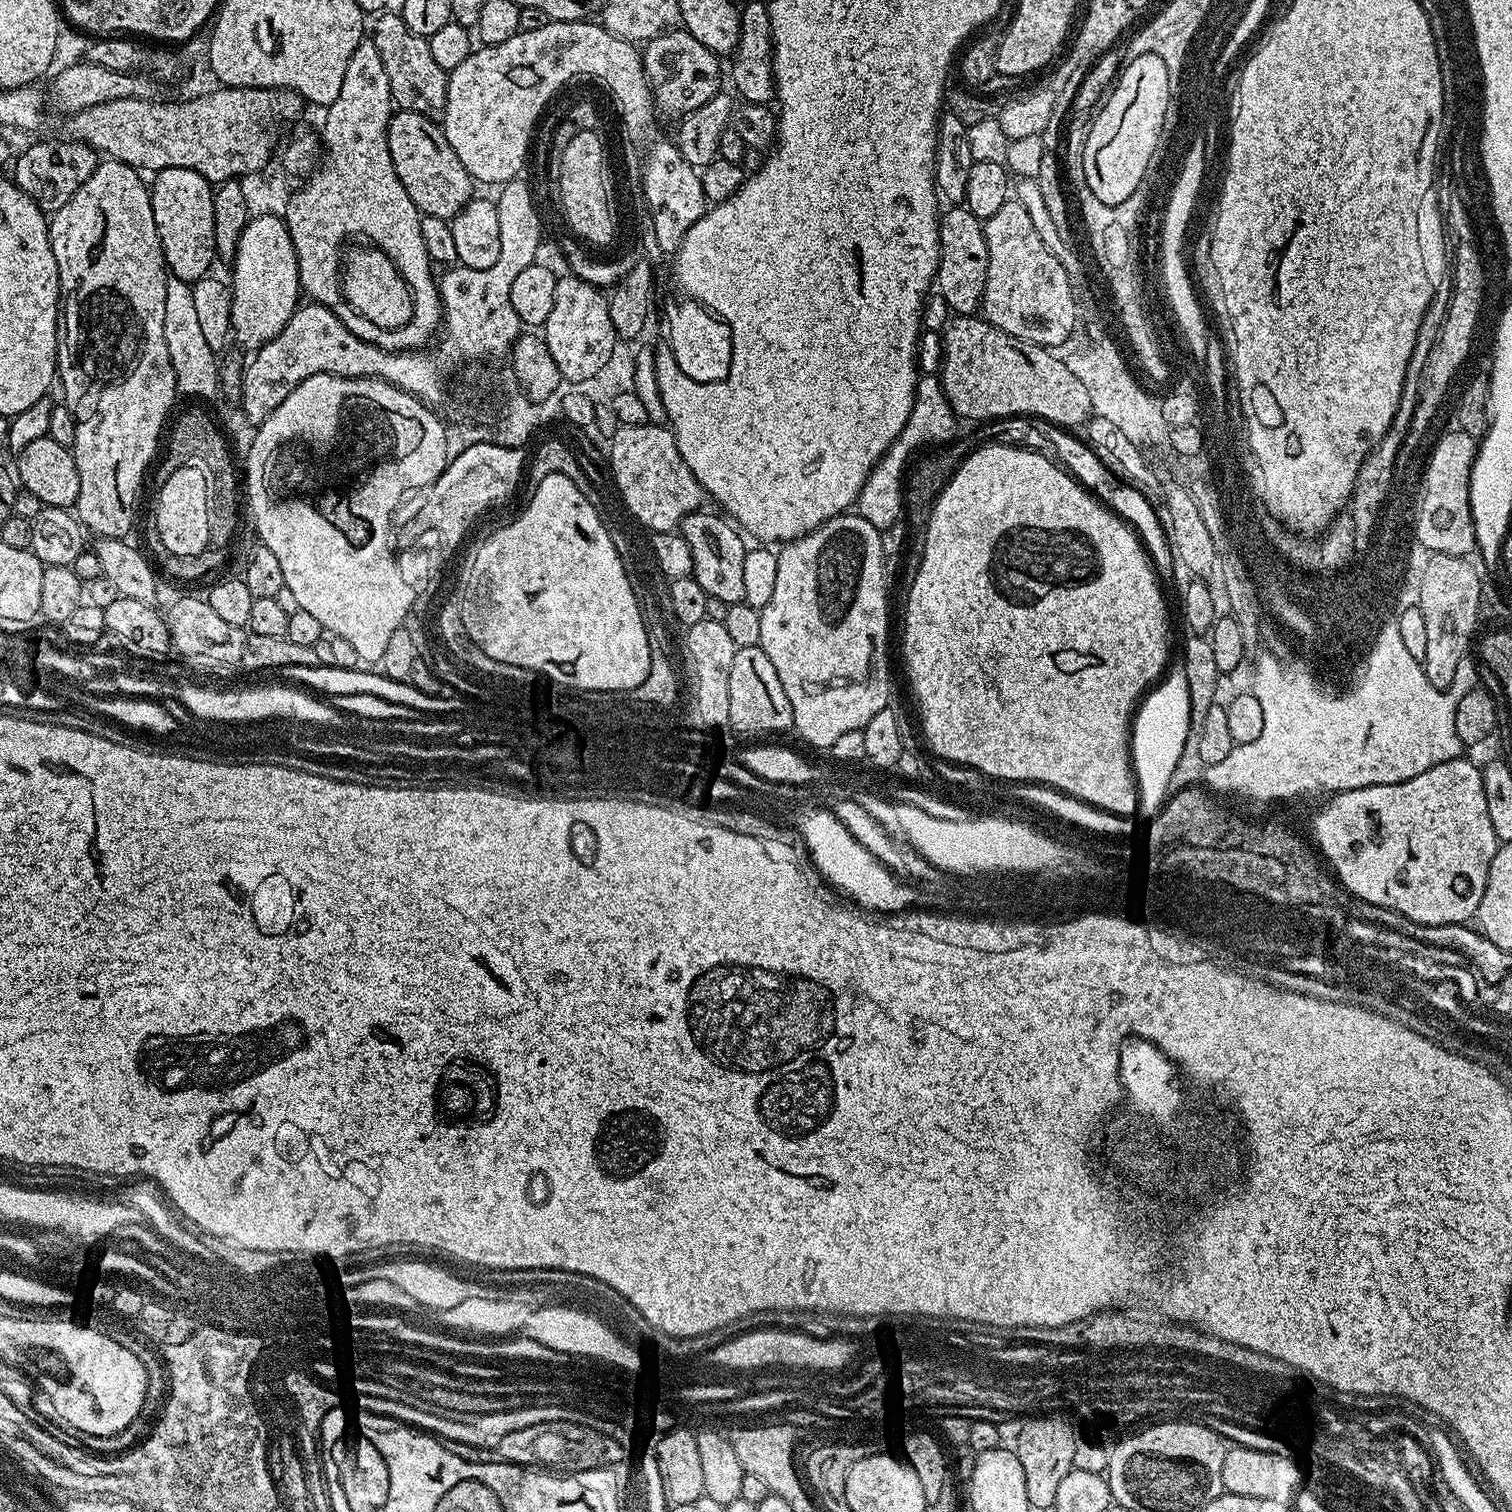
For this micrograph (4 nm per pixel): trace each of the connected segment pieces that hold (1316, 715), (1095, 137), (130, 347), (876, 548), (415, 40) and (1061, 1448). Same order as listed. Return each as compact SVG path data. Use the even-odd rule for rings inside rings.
M1388 632L1382 637L1381 644L1376 644L1376 652L1370 654L1370 666L1360 684L1342 701L1314 690L1312 676L1307 676L1304 668L1288 668L1279 655L1263 656L1255 661L1250 685L1251 693L1262 706L1262 734L1254 742L1235 745L1224 761L1205 767L1202 780L1209 789L1212 787L1228 796L1241 796L1244 800L1292 800L1311 792L1338 793L1406 782L1461 755L1458 730L1454 730L1456 705L1453 697L1430 684L1423 663L1402 646L1402 634Z
M1146 53L1123 65L1108 94L1108 101L1105 104L1103 101L1091 117L1090 134L1084 142L1082 180L1092 191L1091 199L1120 204L1126 202L1142 180L1158 143L1159 132L1169 119L1168 99L1173 99L1174 92L1167 85L1165 63L1154 54Z
M104 158L97 163L94 174L78 186L74 198L66 202L66 206L59 208L57 212L51 213L48 225L48 237L50 246L54 250L54 258L58 262L58 274L60 275L60 294L64 301L62 304L62 335L58 340L58 351L56 363L58 365L58 384L64 387L63 403L72 412L76 419L76 437L71 446L71 454L76 459L78 466L78 498L74 505L75 515L81 525L93 537L103 538L115 536L117 538L127 537L132 523L136 520L136 499L140 496L140 483L144 480L144 471L148 463L157 455L156 443L161 443L162 433L165 431L164 419L172 408L172 403L178 400L176 391L176 379L174 378L174 366L170 362L170 350L166 350L166 338L164 327L166 326L166 282L169 273L166 271L162 246L158 238L158 230L154 222L154 210L152 209L152 194L149 185L144 184L145 177L137 169L129 164L123 164L121 160Z
M841 514L832 516L824 524L818 525L815 530L797 540L787 541L784 549L776 552L778 558L778 575L774 582L774 594L770 602L760 609L762 618L762 634L759 647L770 658L774 670L778 670L778 679L782 681L782 690L786 690L786 698L790 698L792 711L792 728L812 748L828 750L831 744L842 734L864 729L866 722L878 714L878 710L889 707L888 700L888 582L889 577L883 570L881 529L870 526L866 518L858 514Z
M385 10L375 17L376 29L371 29L370 39L378 46L382 66L386 66L386 78L390 78L390 94L393 105L405 112L417 112L429 118L440 118L446 106L448 73L430 54L427 36L414 34L406 26L403 15L396 10Z
M1032 1414L1027 1418L1017 1419L1011 1425L1010 1447L1022 1464L1022 1474L1026 1476L1026 1498L1033 1509L1051 1509L1056 1503L1058 1482L1062 1482L1062 1478L1066 1478L1066 1474L1073 1469L1074 1439L1059 1418L1056 1414Z

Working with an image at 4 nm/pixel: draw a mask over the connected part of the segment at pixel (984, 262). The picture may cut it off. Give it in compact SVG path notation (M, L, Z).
M952 206L947 210L949 212L940 220L940 232L938 228L940 261L936 264L936 272L934 268L934 288L955 315L970 316L981 307L988 277L988 251L984 226L966 207Z

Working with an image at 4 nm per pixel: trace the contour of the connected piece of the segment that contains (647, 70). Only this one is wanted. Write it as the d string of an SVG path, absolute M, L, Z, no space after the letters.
M683 30L664 31L643 45L644 73L652 91L655 111L664 116L683 118L698 106L710 102L721 91L720 60L717 53L706 50L698 38Z

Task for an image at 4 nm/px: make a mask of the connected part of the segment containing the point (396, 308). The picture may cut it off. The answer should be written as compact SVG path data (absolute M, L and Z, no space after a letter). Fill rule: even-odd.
M364 246L345 255L342 260L342 291L344 299L358 314L362 314L379 328L401 328L412 317L412 295L394 266L381 248Z

